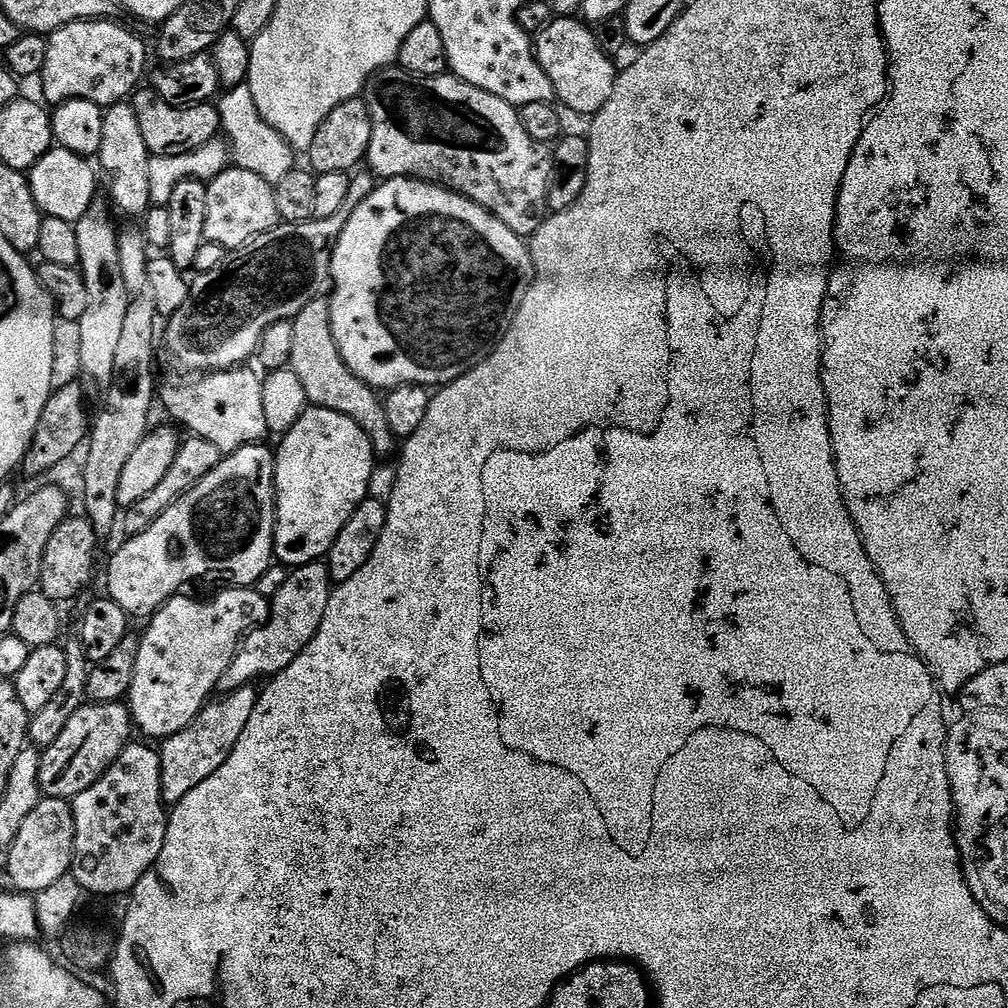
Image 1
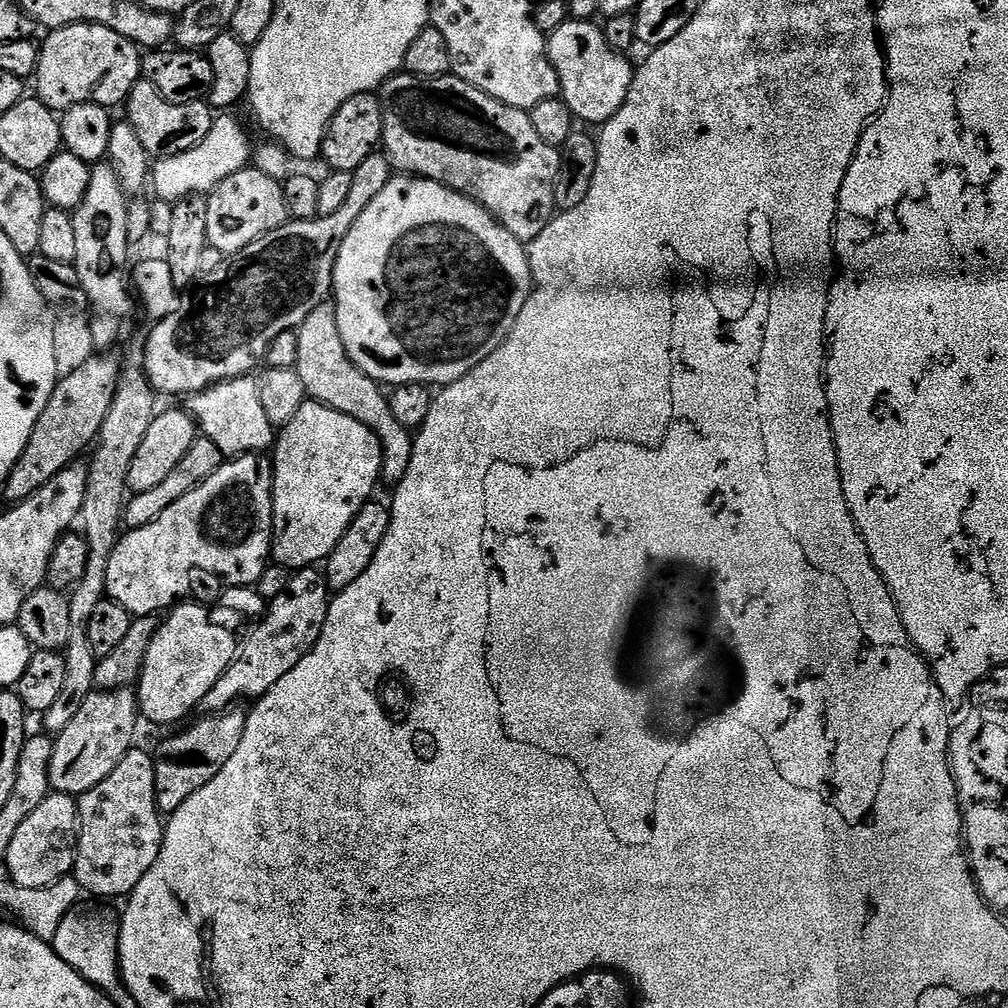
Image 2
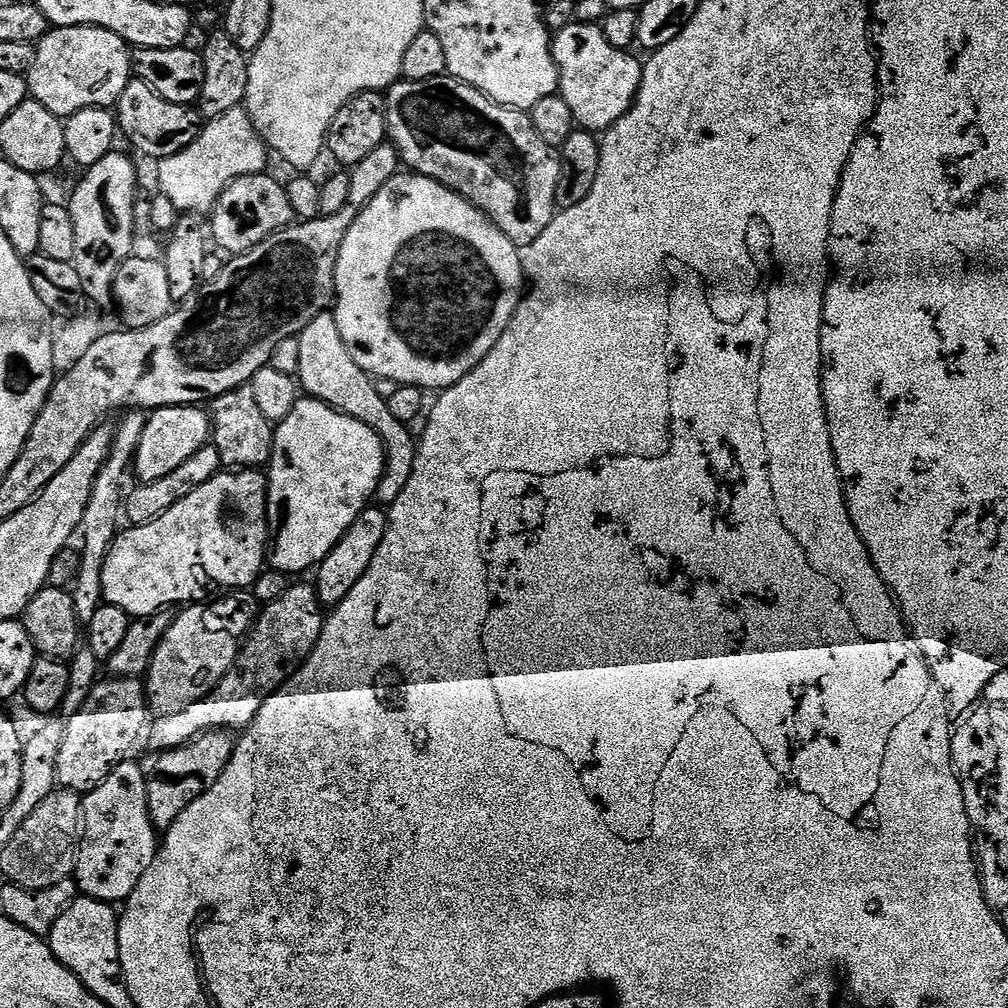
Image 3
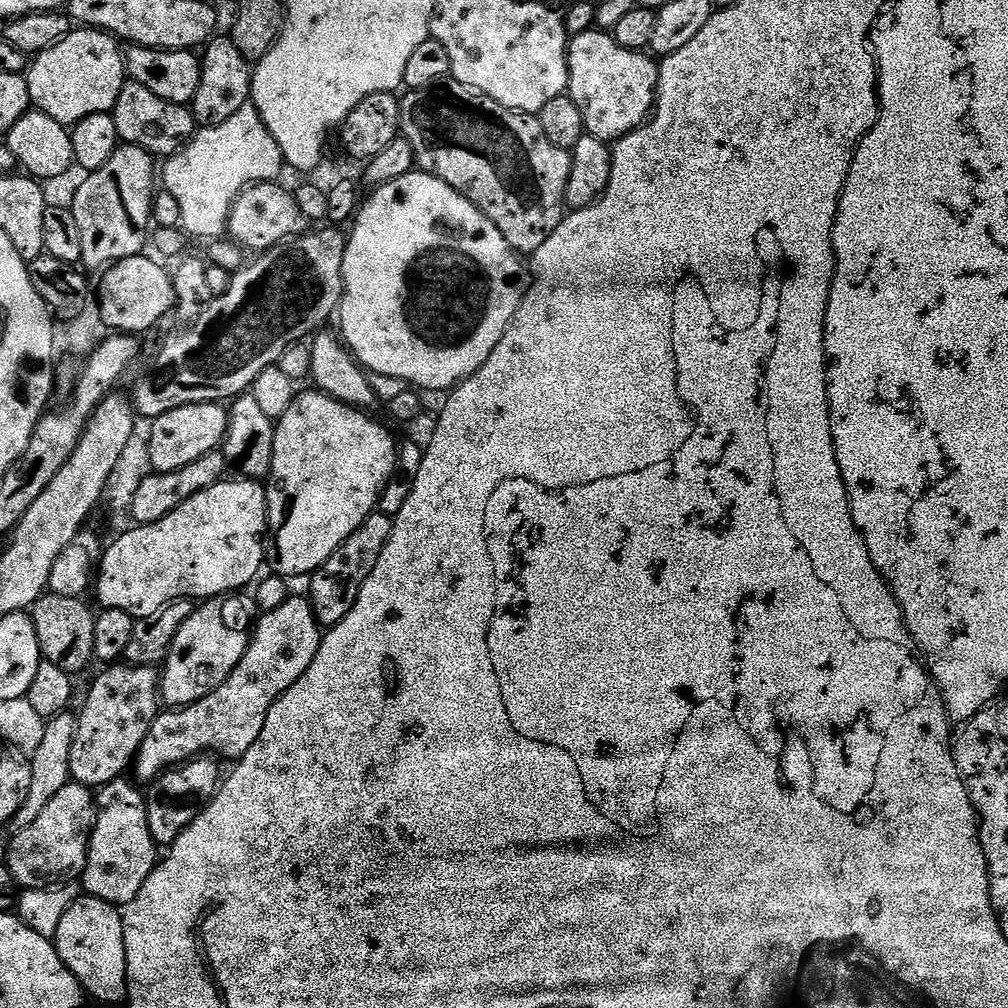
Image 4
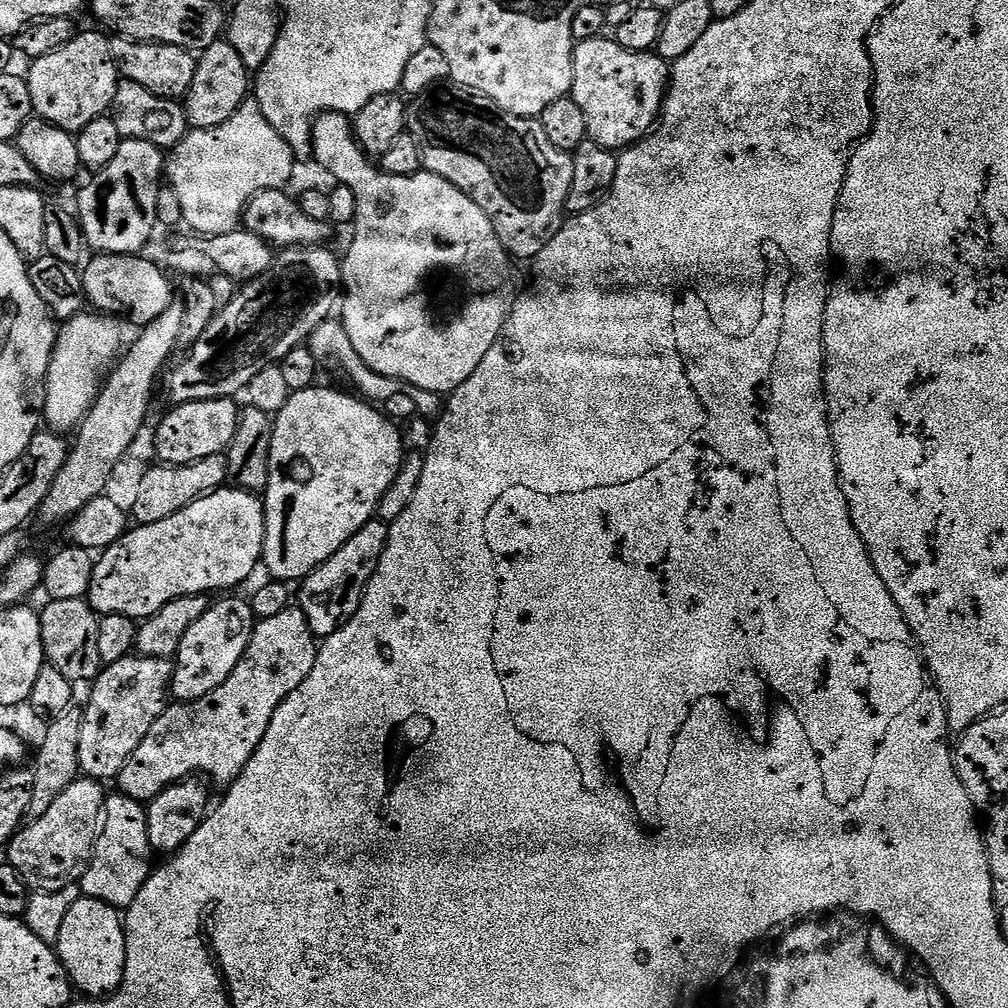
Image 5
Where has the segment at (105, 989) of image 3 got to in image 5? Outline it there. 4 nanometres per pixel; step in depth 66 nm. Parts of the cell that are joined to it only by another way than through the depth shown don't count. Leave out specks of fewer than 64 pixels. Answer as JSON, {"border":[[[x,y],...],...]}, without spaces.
{"border":[[[81,896],[62,921],[56,949],[70,981],[79,991],[98,1000],[120,988],[125,974],[126,946],[119,909],[101,900]]]}

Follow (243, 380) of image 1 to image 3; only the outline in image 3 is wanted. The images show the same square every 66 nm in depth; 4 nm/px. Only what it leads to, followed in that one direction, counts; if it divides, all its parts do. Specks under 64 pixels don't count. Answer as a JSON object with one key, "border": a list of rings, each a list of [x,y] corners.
{"border":[[[251,387],[236,388],[215,397],[210,404],[211,439],[214,441],[221,465],[228,470],[260,470],[272,458],[274,424],[262,414]]]}

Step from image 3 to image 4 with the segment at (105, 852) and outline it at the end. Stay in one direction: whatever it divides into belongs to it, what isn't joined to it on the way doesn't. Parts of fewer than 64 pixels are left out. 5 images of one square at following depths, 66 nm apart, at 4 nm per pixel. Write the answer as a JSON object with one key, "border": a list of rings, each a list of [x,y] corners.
{"border":[[[111,780],[95,793],[96,822],[92,825],[82,877],[82,888],[87,895],[117,906],[127,906],[136,897],[138,890],[142,890],[142,882],[150,878],[158,863],[158,845],[150,834],[150,822],[146,822],[145,793],[141,789],[139,792],[137,785],[129,780]]]}

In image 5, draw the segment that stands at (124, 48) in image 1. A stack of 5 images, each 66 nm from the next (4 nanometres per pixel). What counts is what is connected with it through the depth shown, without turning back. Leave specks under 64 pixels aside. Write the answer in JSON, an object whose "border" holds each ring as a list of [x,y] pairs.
{"border":[[[81,31],[66,46],[58,46],[58,50],[31,61],[30,67],[26,79],[33,113],[73,134],[80,133],[98,117],[109,115],[122,79],[114,62],[112,41],[100,32]]]}

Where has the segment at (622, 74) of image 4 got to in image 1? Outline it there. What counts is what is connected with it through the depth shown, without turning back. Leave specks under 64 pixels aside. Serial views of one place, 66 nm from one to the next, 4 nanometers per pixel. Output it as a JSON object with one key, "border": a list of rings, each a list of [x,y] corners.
{"border":[[[554,18],[542,31],[535,33],[534,47],[538,62],[542,70],[546,70],[546,78],[550,78],[556,91],[556,100],[561,105],[564,103],[570,111],[577,112],[578,115],[585,116],[585,118],[595,116],[598,110],[602,110],[602,106],[606,106],[616,85],[618,68],[612,65],[615,64],[613,57],[607,56],[598,46],[596,33],[587,23],[576,18]]]}

